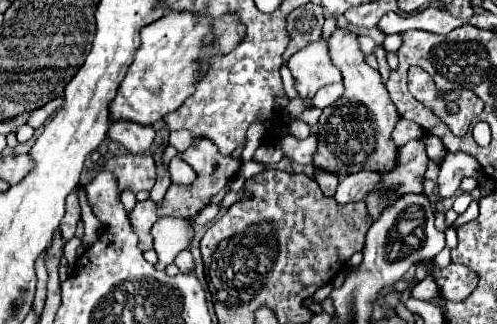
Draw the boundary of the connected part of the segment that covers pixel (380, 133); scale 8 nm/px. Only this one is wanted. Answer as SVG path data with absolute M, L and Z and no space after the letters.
M336 28L328 46L332 62L342 70L344 94L330 108L322 110L318 120L318 148L312 166L338 176L360 170L388 172L398 160L400 148L392 140L392 130L400 122L400 114L382 82L382 74L364 62L364 54L352 30Z

